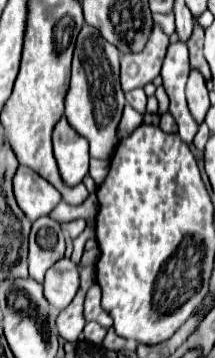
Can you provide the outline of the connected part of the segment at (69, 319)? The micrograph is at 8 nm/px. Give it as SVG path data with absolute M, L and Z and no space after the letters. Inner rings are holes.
M88 259L84 261L82 265L82 287L80 291L76 293L74 301L64 309L60 311L58 319L56 319L56 325L58 325L58 333L60 337L64 337L66 341L76 341L86 325L86 319L84 319L84 313L82 313L82 303L84 303L84 293L88 291Z

